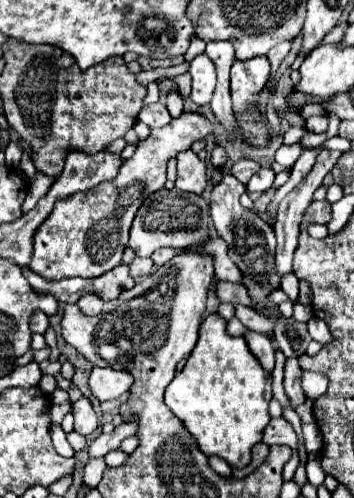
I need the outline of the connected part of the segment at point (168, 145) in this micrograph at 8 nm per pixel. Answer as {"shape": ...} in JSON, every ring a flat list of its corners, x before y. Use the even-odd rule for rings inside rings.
{"shape":[[184,111,178,119,172,119,162,129,154,129,148,139,140,141,136,153,122,163,116,179,110,179,110,183,100,183,92,191,80,191,56,201,52,213,34,235,34,255,28,267,46,279,98,277,114,269,122,261,130,225,138,207,148,195,166,183,168,159,190,149,194,141,204,139,210,133,212,123,208,117,202,113]]}

